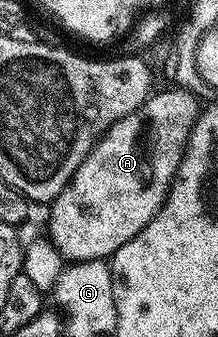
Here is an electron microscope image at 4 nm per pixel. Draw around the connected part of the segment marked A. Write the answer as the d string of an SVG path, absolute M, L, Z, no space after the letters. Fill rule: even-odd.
M172 89L163 90L160 94L152 93L137 109L129 112L129 116L118 118L99 137L95 147L83 157L77 172L73 172L67 186L50 203L51 215L47 218L45 234L68 263L110 259L117 248L121 248L121 244L129 244L129 240L133 240L133 236L137 236L137 232L141 232L141 228L145 228L145 224L149 224L149 220L163 206L178 175L195 121L201 113L201 102L196 95L188 90Z

